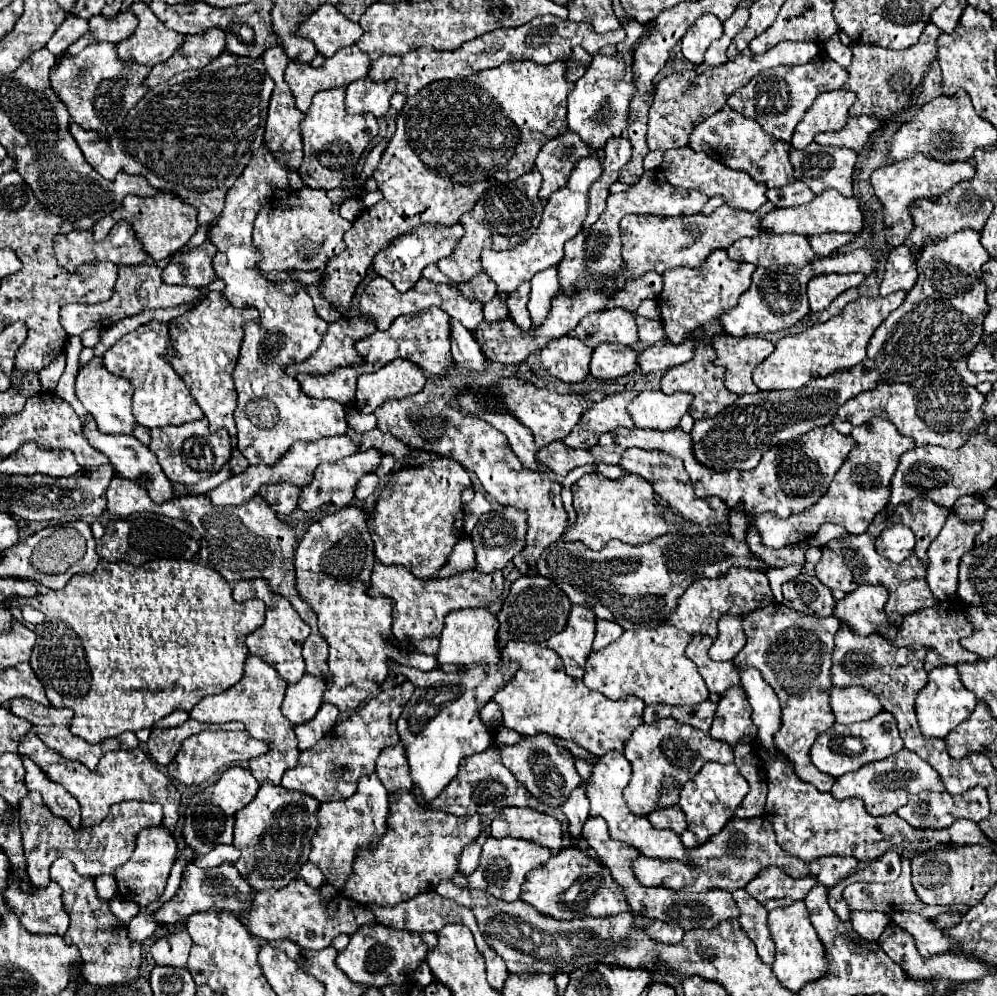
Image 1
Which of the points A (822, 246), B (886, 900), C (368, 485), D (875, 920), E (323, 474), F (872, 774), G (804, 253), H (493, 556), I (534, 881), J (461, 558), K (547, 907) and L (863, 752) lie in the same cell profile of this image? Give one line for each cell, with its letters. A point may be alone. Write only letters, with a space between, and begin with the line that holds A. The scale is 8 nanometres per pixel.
A
B
C
D
E
F
G
H
I K
J
L

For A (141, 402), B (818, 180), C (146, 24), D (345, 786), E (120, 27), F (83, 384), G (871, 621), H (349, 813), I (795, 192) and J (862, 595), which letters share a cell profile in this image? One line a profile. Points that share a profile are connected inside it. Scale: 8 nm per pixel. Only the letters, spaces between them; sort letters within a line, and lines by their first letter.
A
B
C
D
E
F
G J
H
I

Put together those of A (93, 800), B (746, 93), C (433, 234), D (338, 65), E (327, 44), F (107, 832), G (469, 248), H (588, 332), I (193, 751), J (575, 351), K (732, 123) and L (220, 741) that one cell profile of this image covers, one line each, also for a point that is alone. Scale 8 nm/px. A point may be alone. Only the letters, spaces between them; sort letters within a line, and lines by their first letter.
A
B
C
D
E
F
G
H
I L
J
K

